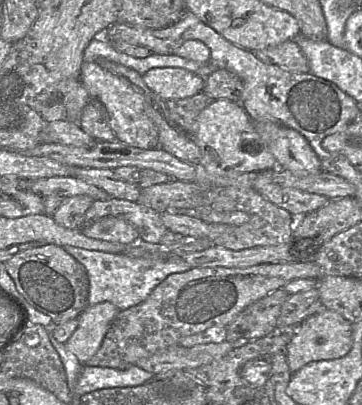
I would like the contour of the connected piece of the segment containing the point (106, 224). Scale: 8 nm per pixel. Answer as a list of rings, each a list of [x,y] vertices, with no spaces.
[[[105,217],[80,232],[91,239],[117,244],[130,244],[138,238],[130,223],[114,217]]]

